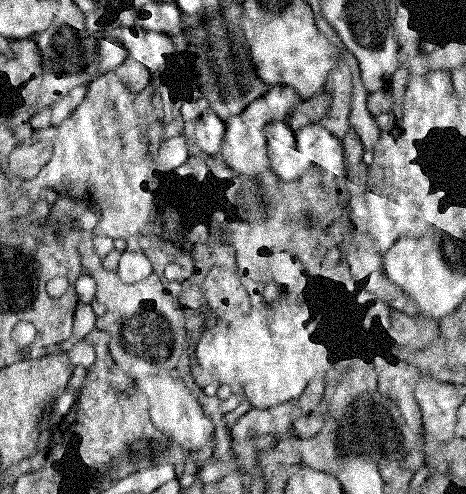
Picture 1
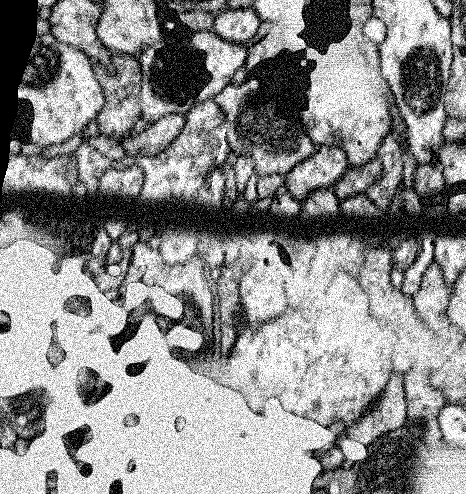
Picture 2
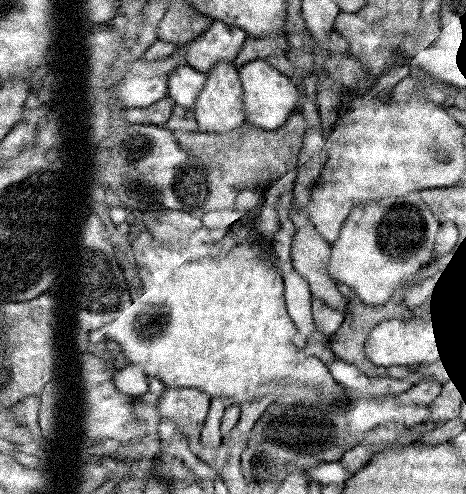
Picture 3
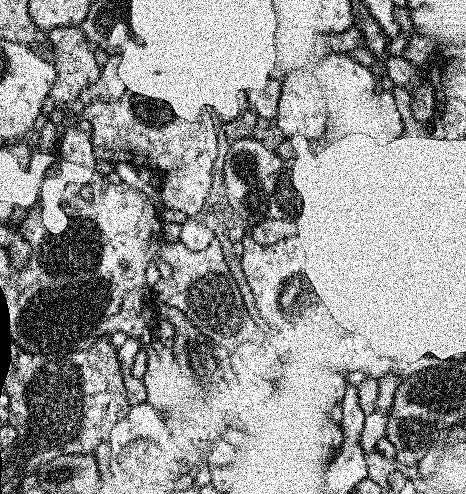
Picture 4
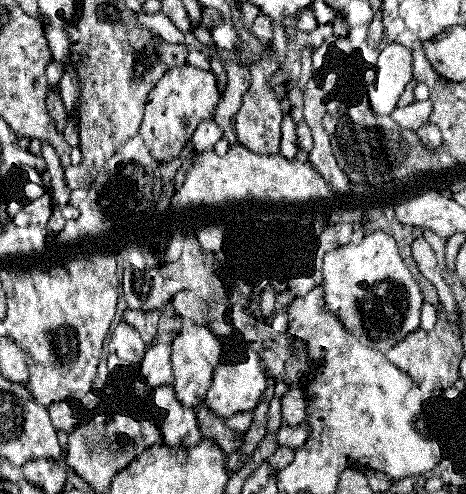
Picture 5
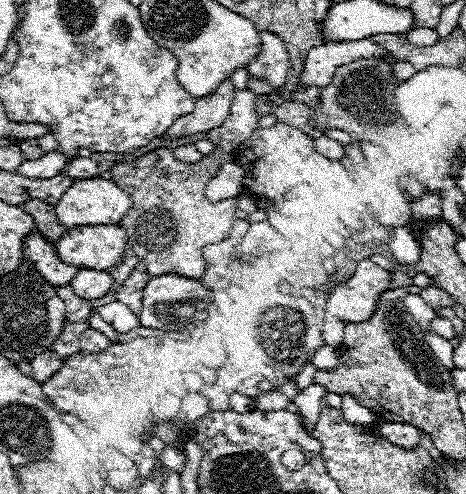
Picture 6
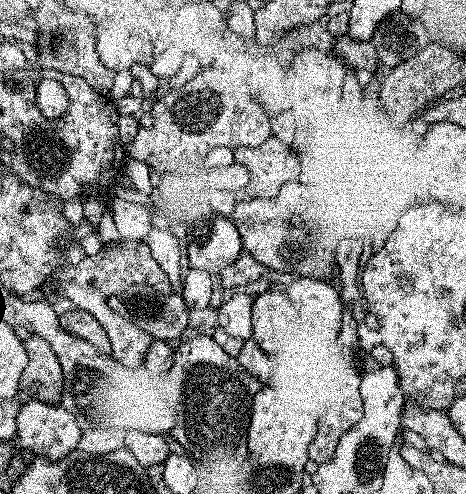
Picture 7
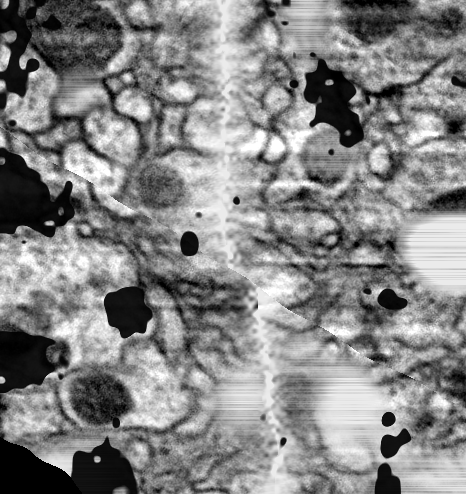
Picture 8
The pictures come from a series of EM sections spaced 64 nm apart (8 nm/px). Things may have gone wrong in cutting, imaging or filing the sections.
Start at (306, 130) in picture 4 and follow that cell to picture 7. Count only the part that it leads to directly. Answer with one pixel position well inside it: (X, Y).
(275, 323)

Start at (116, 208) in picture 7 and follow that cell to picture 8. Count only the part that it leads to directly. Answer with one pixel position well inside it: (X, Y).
(266, 31)

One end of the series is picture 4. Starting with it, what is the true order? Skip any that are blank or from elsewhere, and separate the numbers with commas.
4, 3, 5, 2, 1, 6, 8, 7

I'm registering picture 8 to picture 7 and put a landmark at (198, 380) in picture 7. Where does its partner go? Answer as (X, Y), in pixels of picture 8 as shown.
(104, 35)

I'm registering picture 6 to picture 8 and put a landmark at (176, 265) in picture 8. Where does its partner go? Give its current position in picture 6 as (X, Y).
(178, 171)

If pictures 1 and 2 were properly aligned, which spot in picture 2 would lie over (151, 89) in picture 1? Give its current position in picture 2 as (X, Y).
(227, 165)

